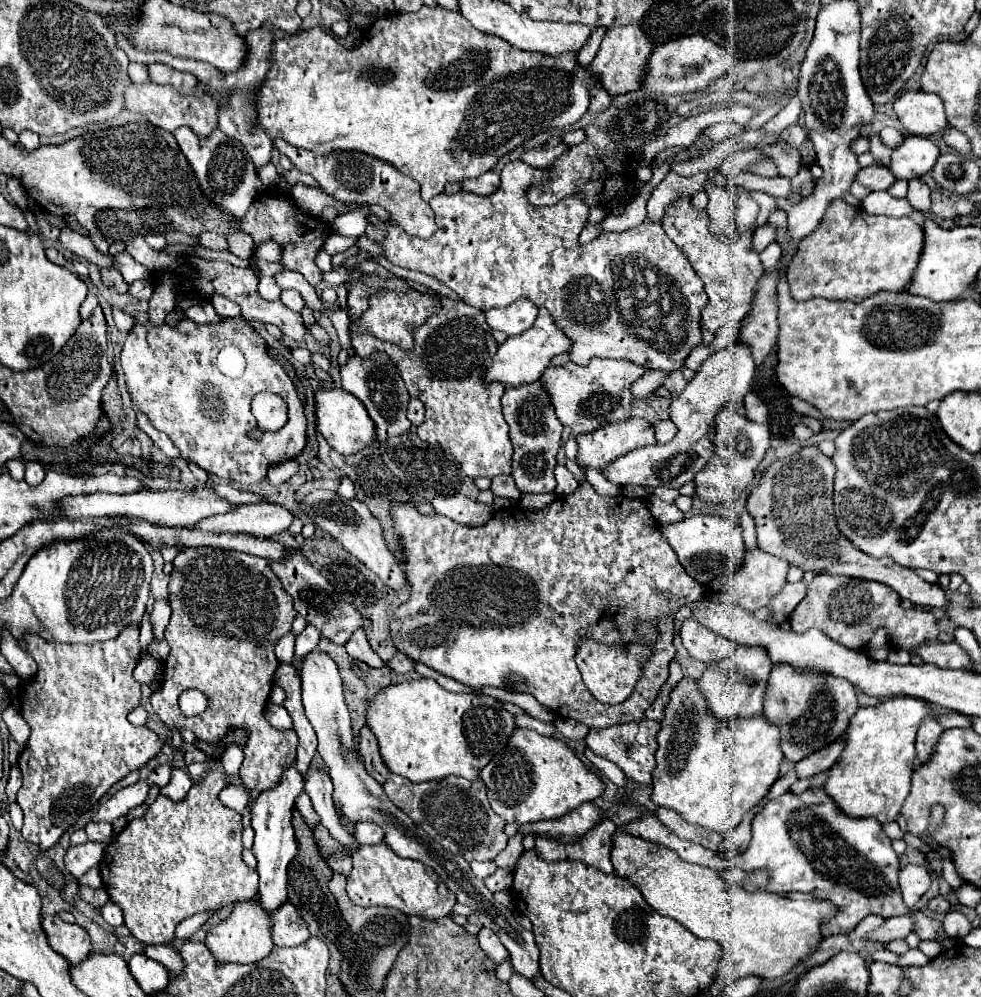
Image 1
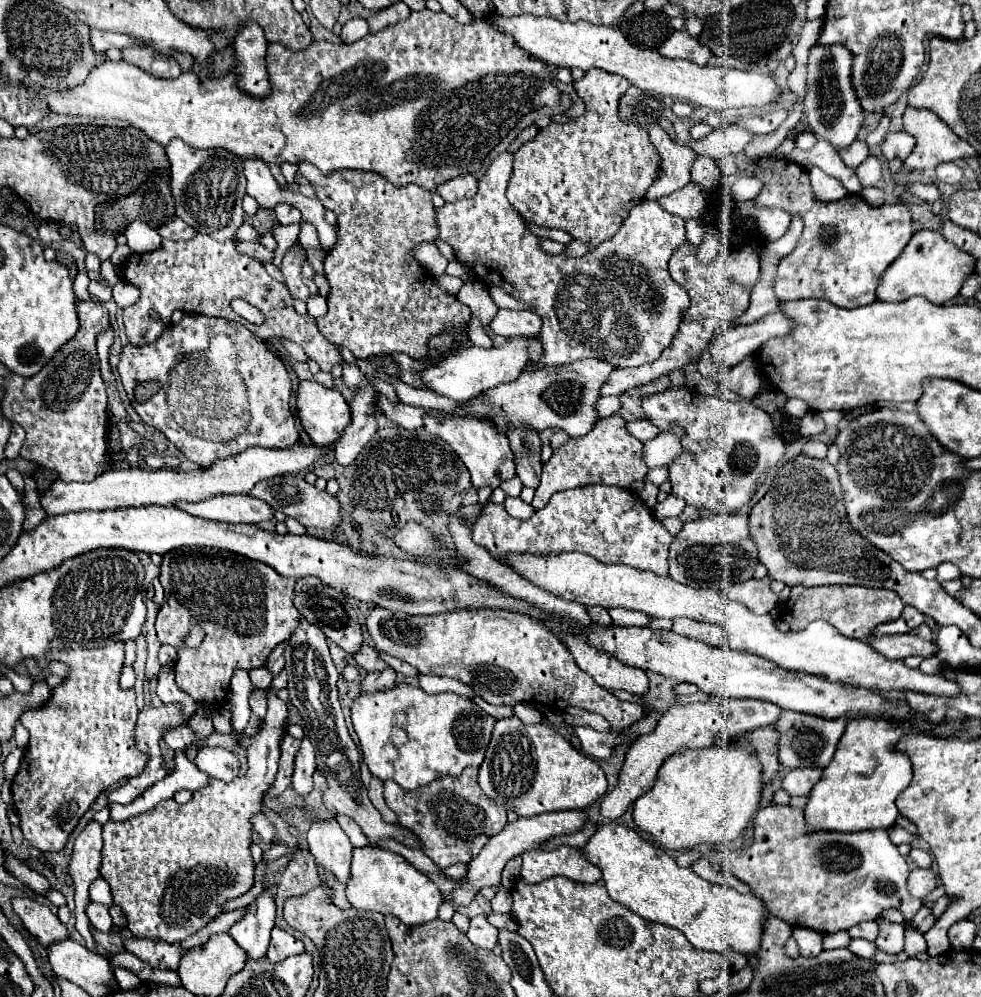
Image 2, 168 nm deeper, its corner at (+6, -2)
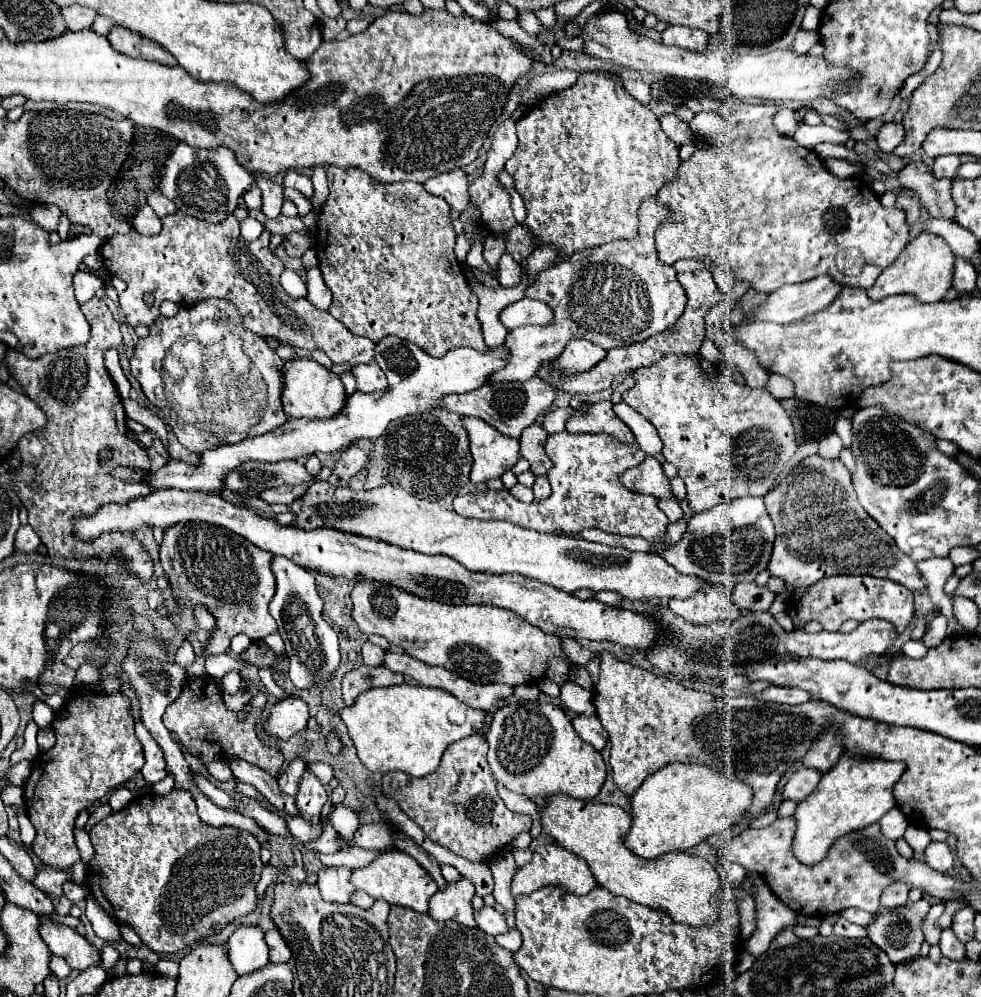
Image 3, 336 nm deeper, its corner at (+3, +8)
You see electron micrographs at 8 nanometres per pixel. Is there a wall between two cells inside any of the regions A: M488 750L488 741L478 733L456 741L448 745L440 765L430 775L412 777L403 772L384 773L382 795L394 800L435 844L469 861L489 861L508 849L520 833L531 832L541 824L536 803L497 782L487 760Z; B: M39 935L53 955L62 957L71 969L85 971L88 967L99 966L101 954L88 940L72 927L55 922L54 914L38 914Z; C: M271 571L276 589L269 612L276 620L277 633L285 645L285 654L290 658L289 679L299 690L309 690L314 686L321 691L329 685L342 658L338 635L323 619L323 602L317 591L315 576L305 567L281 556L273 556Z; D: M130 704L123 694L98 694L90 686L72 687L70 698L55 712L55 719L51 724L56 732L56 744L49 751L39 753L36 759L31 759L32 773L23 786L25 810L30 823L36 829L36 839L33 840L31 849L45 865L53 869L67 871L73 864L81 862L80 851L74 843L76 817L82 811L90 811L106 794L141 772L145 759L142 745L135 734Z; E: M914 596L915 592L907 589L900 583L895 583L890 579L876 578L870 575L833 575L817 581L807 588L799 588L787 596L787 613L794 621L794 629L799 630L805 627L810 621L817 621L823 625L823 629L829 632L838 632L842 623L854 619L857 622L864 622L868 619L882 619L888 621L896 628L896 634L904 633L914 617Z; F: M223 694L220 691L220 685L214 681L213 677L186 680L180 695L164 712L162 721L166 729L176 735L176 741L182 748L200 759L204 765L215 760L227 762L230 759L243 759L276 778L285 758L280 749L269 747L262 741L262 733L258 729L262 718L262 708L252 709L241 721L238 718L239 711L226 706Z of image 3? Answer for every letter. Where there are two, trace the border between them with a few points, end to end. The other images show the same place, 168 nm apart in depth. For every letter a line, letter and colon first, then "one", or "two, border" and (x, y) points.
A: two, border (498, 783), (496, 790), (503, 802), (511, 810), (527, 814), (532, 819), (533, 826)
B: one
C: one
D: one
E: one
F: one

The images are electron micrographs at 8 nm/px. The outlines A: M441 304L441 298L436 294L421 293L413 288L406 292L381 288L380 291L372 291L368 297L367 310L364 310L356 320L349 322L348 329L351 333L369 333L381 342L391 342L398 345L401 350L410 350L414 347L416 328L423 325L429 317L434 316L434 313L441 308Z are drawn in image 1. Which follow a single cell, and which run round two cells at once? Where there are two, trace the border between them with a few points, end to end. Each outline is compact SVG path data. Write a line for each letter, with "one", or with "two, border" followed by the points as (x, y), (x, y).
A: one

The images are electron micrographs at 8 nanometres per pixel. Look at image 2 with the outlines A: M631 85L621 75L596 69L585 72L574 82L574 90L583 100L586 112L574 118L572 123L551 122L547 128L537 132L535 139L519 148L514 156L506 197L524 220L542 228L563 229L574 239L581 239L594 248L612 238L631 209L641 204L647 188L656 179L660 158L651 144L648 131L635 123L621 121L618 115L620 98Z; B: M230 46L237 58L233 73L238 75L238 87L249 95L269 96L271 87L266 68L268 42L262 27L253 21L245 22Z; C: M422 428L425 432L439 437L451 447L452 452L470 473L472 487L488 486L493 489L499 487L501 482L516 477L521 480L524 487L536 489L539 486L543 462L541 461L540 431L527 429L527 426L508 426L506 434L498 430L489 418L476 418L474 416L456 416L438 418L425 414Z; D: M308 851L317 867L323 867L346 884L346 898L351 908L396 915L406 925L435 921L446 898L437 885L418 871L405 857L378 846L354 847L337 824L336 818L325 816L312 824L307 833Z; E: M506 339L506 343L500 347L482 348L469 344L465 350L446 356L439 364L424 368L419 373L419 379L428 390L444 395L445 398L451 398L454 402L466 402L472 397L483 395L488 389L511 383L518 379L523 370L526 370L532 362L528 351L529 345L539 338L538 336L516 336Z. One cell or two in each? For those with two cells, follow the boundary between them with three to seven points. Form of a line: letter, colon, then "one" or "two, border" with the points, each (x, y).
A: one
B: one
C: two, border (506, 434), (505, 436), (513, 455), (516, 475)
D: two, border (354, 847), (351, 850), (349, 875), (346, 884)
E: one

